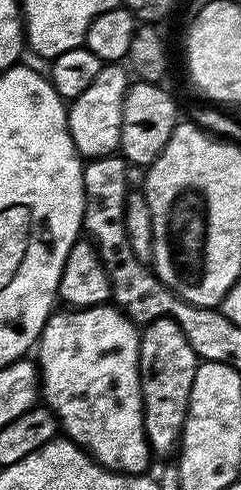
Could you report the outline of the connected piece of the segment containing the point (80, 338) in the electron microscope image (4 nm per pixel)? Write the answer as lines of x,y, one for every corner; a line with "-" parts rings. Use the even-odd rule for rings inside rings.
112,303
85,309
64,307
61,310
61,313
59,310
49,317
40,333
40,340
34,346
34,357
40,370
43,404
56,414
63,436
93,457
99,465
116,473
147,474
148,460
153,460
154,454
148,446
144,426
140,386
141,330
135,321

